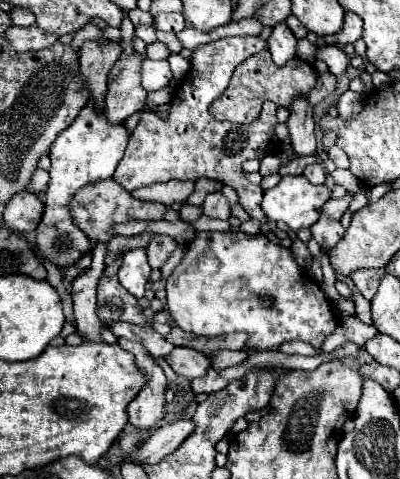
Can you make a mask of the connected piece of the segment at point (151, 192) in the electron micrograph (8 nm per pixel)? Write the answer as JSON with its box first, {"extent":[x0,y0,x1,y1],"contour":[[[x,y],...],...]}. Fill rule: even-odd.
{"extent":[132,181,194,205],"contour":[[[168,181],[168,183],[156,183],[136,189],[132,191],[132,197],[140,201],[156,201],[156,203],[172,205],[172,203],[186,203],[192,191],[194,191],[192,181]]]}

